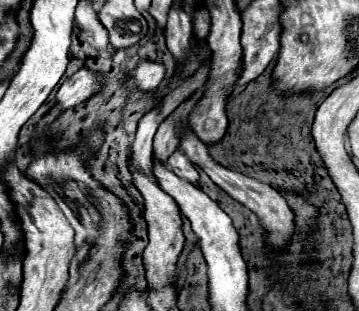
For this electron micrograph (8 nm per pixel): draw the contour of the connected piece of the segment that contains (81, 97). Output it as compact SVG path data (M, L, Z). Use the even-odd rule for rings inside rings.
M78 69L72 77L68 77L56 91L56 101L62 109L76 107L80 103L86 103L98 89L100 75L92 73L88 69Z

